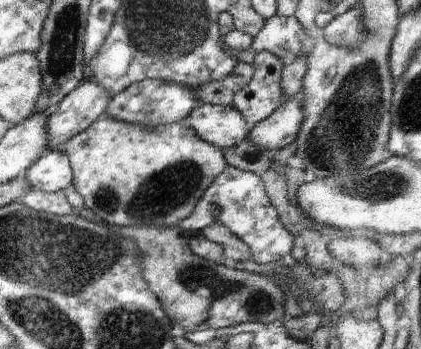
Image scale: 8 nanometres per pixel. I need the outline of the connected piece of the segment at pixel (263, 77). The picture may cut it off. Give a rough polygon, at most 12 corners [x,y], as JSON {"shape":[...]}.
{"shape":[[255,53],[251,82],[232,104],[249,129],[287,99],[285,64]]}

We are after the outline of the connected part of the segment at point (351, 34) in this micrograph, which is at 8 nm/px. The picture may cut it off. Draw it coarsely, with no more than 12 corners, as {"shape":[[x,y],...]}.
{"shape":[[357,5],[335,18],[322,10],[316,25],[328,44],[356,49],[363,42]]}

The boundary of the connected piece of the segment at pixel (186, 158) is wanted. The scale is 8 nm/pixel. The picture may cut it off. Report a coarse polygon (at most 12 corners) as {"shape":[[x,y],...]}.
{"shape":[[107,112],[65,146],[112,226],[178,226],[228,165],[183,122]]}

